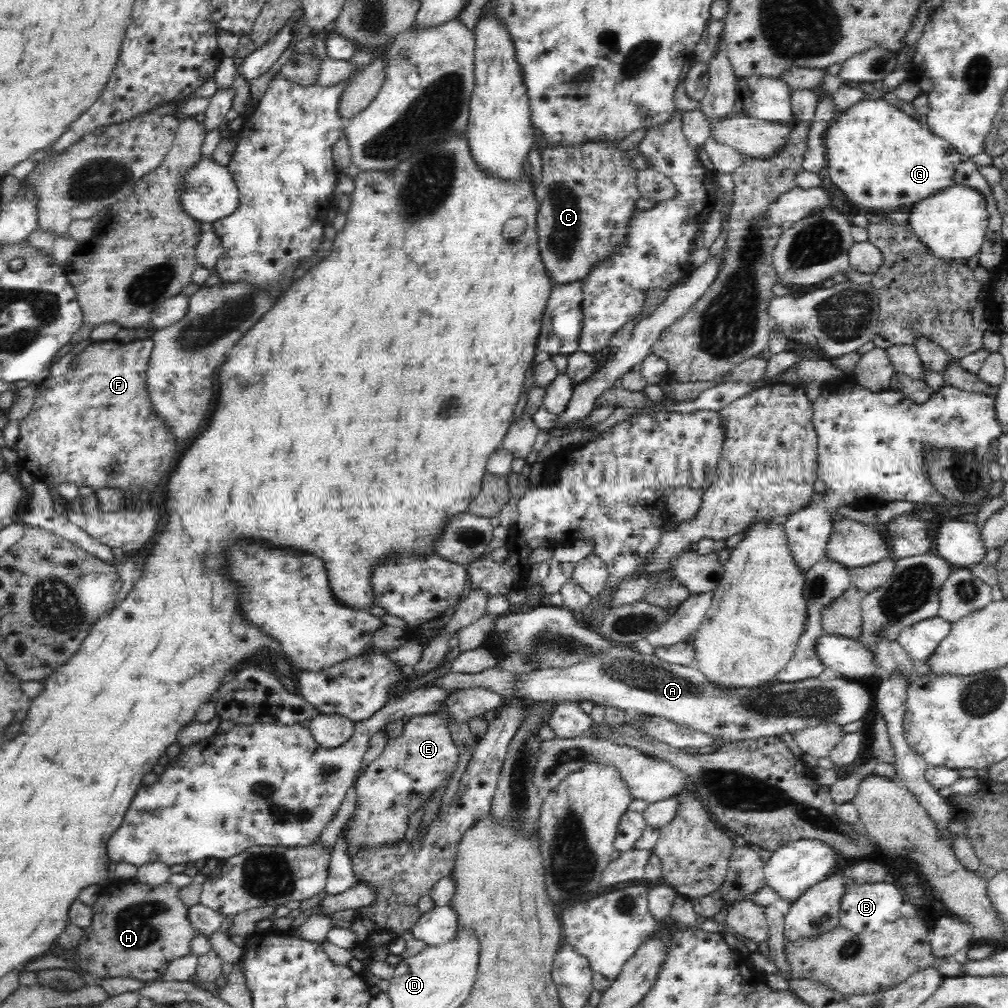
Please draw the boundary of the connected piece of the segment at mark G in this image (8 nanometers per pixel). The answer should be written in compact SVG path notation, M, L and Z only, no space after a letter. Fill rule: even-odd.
M882 97L876 99L862 98L862 100L858 100L858 102L854 104L854 106L851 106L850 108L848 108L848 110L842 112L838 119L835 120L835 122L829 124L829 127L826 129L826 132L824 134L824 139L826 150L825 158L827 165L825 172L827 174L830 174L830 178L832 178L832 182L834 182L834 188L842 190L842 192L844 192L844 196L846 196L846 198L850 200L850 202L858 204L860 208L864 208L864 210L866 210L866 212L870 212L870 214L886 216L886 212L895 212L899 209L904 209L907 207L909 207L910 210L912 205L918 203L919 201L922 201L924 198L928 199L929 197L933 197L937 193L940 193L940 190L946 189L948 186L952 185L971 186L972 188L978 190L978 192L982 194L982 197L986 199L986 203L988 204L988 212L990 214L989 224L986 230L985 238L979 251L980 265L984 266L988 270L994 270L995 268L998 268L1000 265L1003 264L1004 249L1002 245L1002 224L1004 220L1001 214L998 213L996 199L993 196L993 192L992 189L990 189L988 181L986 181L986 179L984 179L984 175L982 175L980 171L978 171L978 166L973 160L973 157L967 157L963 154L960 154L956 149L953 148L952 145L949 144L949 142L946 142L944 139L940 139L939 137L937 137L936 134L934 134L925 125L925 123L916 121L910 115L905 113L902 109L882 99Z

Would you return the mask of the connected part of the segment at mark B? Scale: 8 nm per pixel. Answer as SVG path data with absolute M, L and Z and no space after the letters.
M882 882L854 883L844 890L843 900L840 902L839 924L859 935L861 931L879 931L886 923L896 922L902 917L900 908L903 905L903 895L895 884Z

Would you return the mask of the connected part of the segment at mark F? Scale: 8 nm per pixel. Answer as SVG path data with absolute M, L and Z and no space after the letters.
M150 339L138 340L123 344L115 341L94 341L87 342L87 345L76 351L71 356L70 366L68 370L58 378L46 377L38 384L37 395L34 406L20 423L20 435L12 448L16 451L17 460L23 469L24 476L28 479L39 480L41 483L46 483L49 487L56 486L62 483L74 483L76 486L90 486L94 490L101 488L118 488L124 492L130 491L134 495L131 500L138 501L138 496L141 492L147 491L149 496L156 490L156 486L162 482L165 473L170 468L174 456L176 456L176 441L175 437L165 425L157 413L152 412L153 405L150 404L149 394L146 392L145 377L149 367L149 358L153 351L154 342Z

